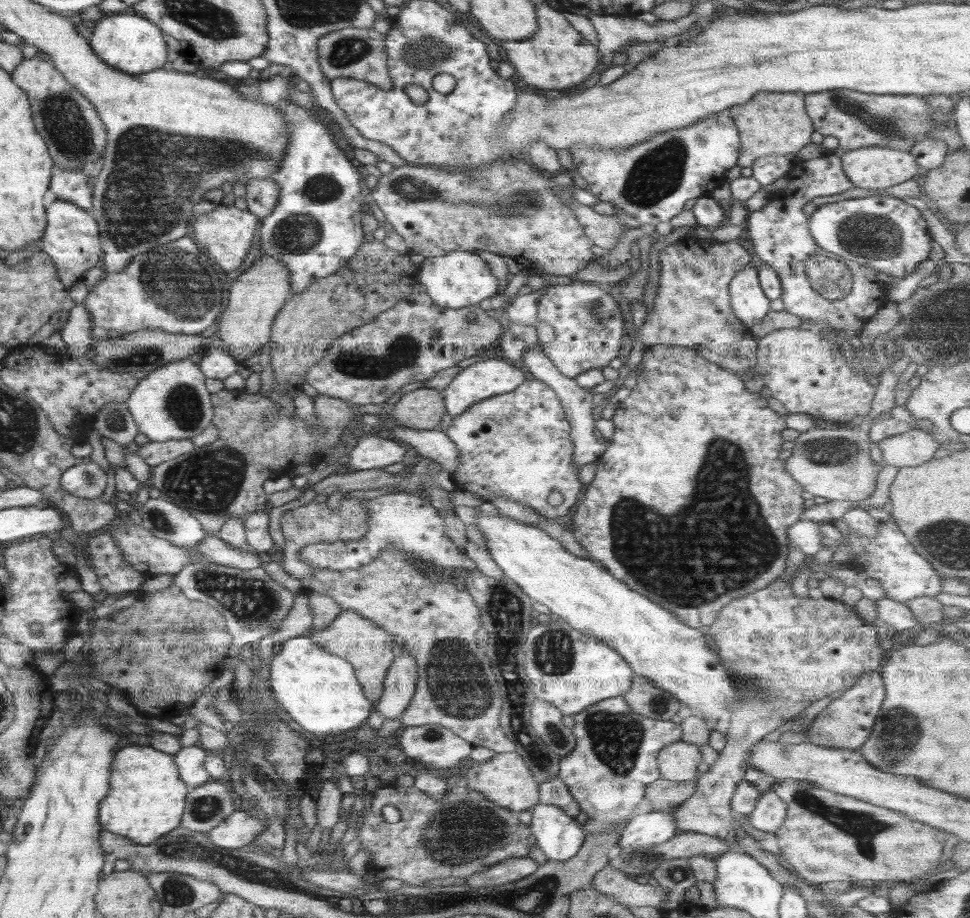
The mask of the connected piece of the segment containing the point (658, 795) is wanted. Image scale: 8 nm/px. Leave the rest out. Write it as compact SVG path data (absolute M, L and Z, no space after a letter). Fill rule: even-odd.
M660 778L646 786L645 798L650 800L652 811L672 813L694 792L696 792L696 780L694 779L673 781Z

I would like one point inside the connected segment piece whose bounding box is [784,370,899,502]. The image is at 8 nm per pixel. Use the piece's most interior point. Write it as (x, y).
(835, 463)

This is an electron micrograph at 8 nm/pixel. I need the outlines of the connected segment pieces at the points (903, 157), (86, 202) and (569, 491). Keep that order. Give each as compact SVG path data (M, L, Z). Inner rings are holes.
M867 146L840 153L841 165L846 176L856 188L876 190L891 188L916 176L918 163L910 152L881 146Z
M61 169L54 173L54 184L50 184L52 200L62 200L77 205L88 212L93 208L94 186L90 184L89 173L80 169Z
M528 377L512 392L472 404L466 412L452 418L445 432L456 443L460 455L460 466L456 473L452 473L456 488L479 494L484 500L496 495L510 497L526 503L545 517L561 516L567 519L572 509L580 502L585 488L579 478L580 466L572 463L574 443L570 438L570 431L571 426L560 399L554 390L540 379ZM552 492L562 494L562 504L552 506L548 503L547 498Z

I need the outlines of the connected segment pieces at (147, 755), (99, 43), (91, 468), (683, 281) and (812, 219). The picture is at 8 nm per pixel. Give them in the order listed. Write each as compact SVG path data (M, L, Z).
M149 744L122 748L122 752L118 752L118 764L114 764L114 788L110 788L110 796L102 800L102 824L106 824L108 832L126 836L132 843L152 844L180 827L178 822L184 815L189 791L180 778L174 755L160 752Z
M129 10L104 16L92 25L92 35L88 39L90 48L104 64L110 65L110 68L136 76L168 66L166 56L169 48L163 39L162 30L148 18Z
M94 461L77 462L61 474L62 488L80 498L99 498L106 488L107 473Z
M685 237L684 239L675 242L663 250L659 252L659 264L660 264L660 276L659 276L659 286L657 288L658 294L656 295L653 303L653 308L646 316L645 323L640 328L640 341L643 342L644 346L654 346L654 345L674 345L678 347L688 347L693 349L698 356L702 356L702 358L708 359L710 362L716 363L720 368L726 369L734 374L738 374L738 376L742 375L754 375L757 374L757 354L752 354L755 356L752 358L752 362L748 362L748 360L732 360L734 356L736 356L736 350L738 350L738 344L740 344L740 340L742 340L742 336L748 332L748 328L744 326L741 320L734 314L732 307L730 306L730 295L729 295L729 284L732 277L736 275L740 270L743 270L748 265L751 265L751 262L754 259L748 254L748 250L745 250L740 243L736 241L732 242L706 242L705 240L700 240L696 237Z
M888 195L868 196L827 204L807 218L810 237L821 253L854 261L895 278L911 274L920 262L928 259L932 238L920 210L905 200Z

